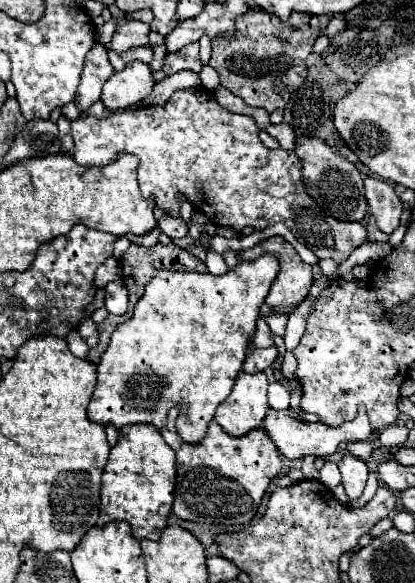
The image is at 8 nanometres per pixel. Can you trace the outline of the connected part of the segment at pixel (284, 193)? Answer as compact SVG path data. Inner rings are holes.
M180 90L174 92L172 98L162 106L142 106L138 110L124 110L108 118L80 116L72 122L72 138L76 144L72 156L82 166L108 164L120 152L136 154L140 158L138 182L144 196L154 196L156 206L166 210L170 216L180 216L178 192L182 192L186 198L187 195L190 198L200 196L198 210L216 224L232 226L236 230L242 230L244 226L264 230L270 224L282 222L294 232L298 242L308 244L308 248L312 248L318 258L332 258L338 264L342 262L342 256L350 256L352 250L366 242L366 228L360 222L334 220L324 214L308 196L300 174L302 166L294 152L282 148L268 150L262 144L258 126L250 116L228 112L214 98L206 98L206 90Z

